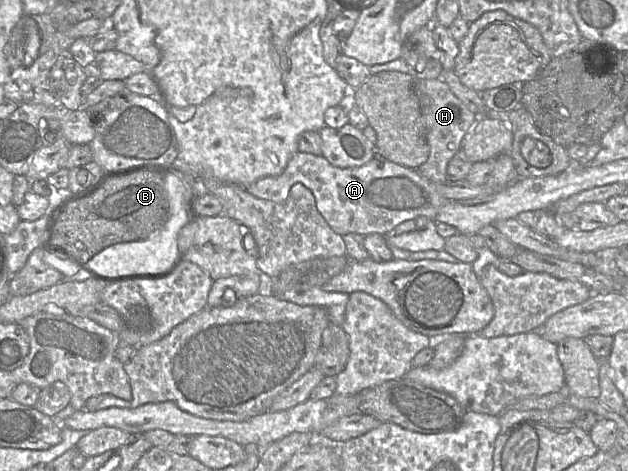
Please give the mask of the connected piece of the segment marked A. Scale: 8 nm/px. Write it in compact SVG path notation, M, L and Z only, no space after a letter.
M300 151L293 154L282 174L263 177L245 189L261 199L284 202L296 183L303 184L312 192L317 210L341 236L348 233L363 237L372 233L383 236L406 220L420 216L433 220L447 201L436 185L423 178L416 169L376 156L358 167L339 168L331 165L322 155Z

